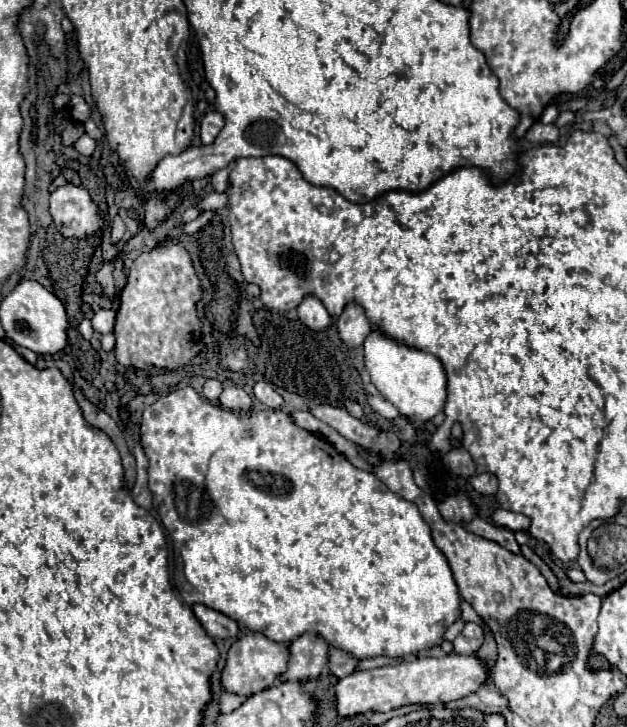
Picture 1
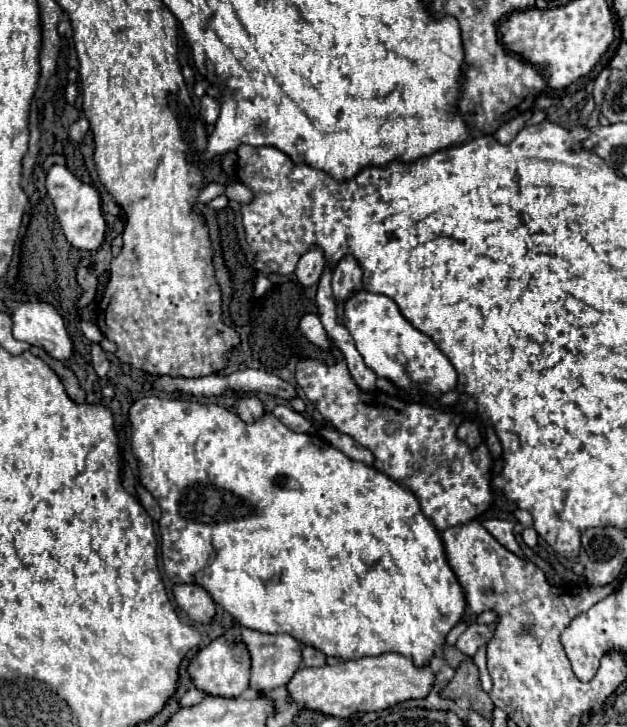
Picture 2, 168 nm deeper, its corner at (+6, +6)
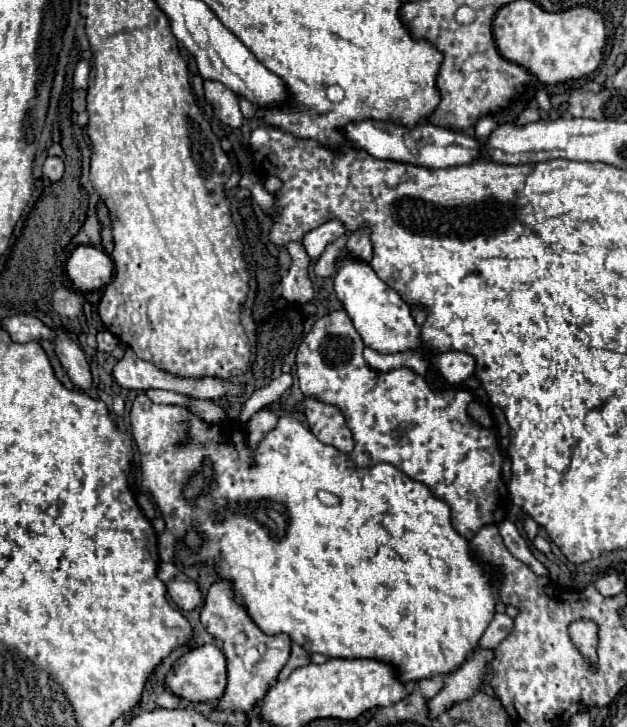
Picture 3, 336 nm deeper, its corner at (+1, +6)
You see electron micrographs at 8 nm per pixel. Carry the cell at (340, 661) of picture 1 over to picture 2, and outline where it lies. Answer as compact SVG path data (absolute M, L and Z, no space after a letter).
M303 645L303 665L305 667L323 667L325 663L327 663L327 657L319 649L311 645Z

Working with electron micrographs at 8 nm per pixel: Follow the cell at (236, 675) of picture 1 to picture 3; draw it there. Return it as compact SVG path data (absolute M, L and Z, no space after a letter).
M210 643L184 653L166 675L166 689L176 697L192 703L208 703L220 699L226 689L226 657L220 647Z

